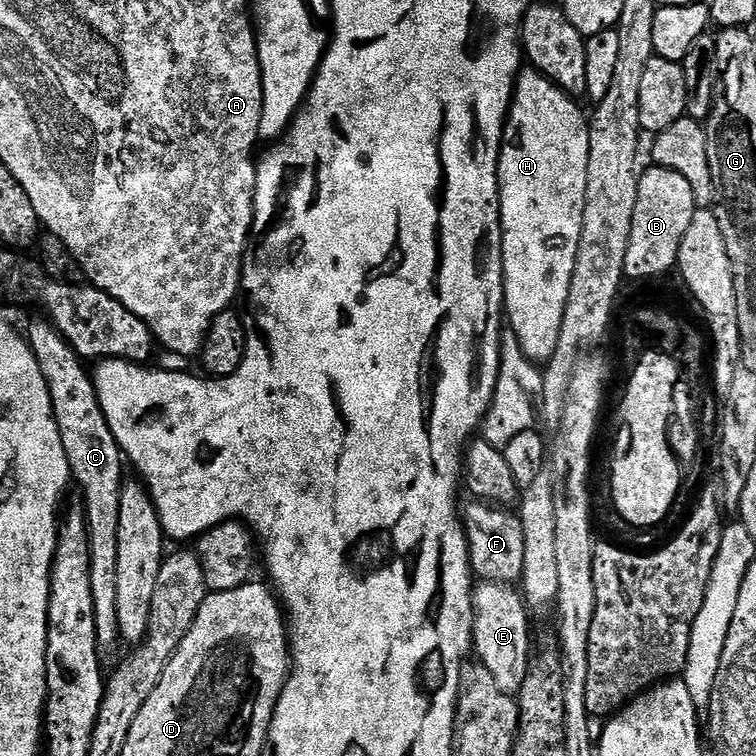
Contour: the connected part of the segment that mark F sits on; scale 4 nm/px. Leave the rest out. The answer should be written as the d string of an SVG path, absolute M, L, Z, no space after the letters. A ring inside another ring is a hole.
M468 502L468 505L463 505L462 508L462 519L464 522L464 533L466 534L466 538L468 539L468 557L470 558L470 562L472 563L473 573L481 581L490 583L490 584L506 584L509 586L515 585L517 581L520 580L520 575L522 574L522 561L525 559L526 555L526 538L522 538L522 522L520 521L519 515L515 511L505 510L502 508L493 508L487 504L481 504L479 502Z

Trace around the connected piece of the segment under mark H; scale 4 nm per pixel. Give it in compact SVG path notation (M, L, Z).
M528 66L521 71L516 80L516 92L512 95L512 109L508 111L508 120L504 123L504 141L500 147L500 225L504 241L504 312L506 324L510 327L511 335L522 346L522 354L533 362L547 362L558 350L558 338L562 334L562 314L566 310L566 298L570 294L570 282L574 274L574 262L578 258L578 242L582 234L582 218L586 206L586 174L588 173L588 155L590 154L590 138L588 137L589 121L580 113L580 108L575 99L567 92L562 91L550 78L546 78L535 68Z

